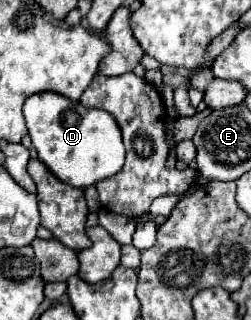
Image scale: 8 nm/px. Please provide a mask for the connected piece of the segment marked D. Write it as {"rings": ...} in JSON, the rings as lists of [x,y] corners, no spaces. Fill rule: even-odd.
{"rings":[[[36,93],[24,103],[24,119],[38,159],[64,183],[86,189],[106,177],[116,175],[124,165],[124,145],[114,115],[102,109],[82,107],[58,93]]]}

